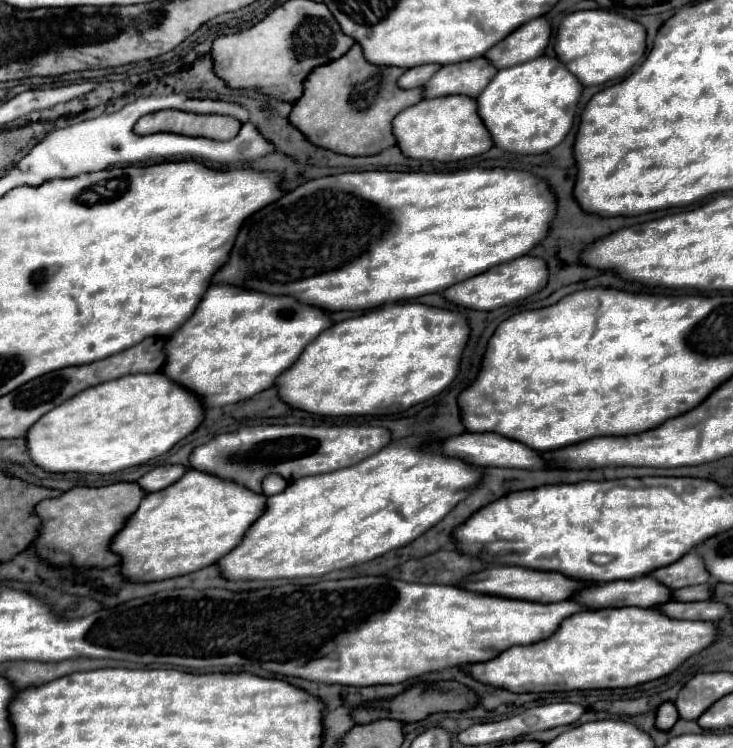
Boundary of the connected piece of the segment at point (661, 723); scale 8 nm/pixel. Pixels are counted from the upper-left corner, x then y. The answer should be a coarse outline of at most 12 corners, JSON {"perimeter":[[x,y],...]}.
{"perimeter":[[672,702],[656,712],[656,728],[666,732],[676,724],[678,712]]}

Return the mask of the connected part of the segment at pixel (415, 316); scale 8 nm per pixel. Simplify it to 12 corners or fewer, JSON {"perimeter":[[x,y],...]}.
{"perimeter":[[462,314],[346,318],[278,378],[316,416],[408,410],[454,380]]}

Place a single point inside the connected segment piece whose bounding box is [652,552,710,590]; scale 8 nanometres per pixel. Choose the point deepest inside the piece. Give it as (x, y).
(688, 571)

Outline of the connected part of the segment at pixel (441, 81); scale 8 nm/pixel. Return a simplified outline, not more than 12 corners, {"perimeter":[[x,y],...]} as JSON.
{"perimeter":[[486,58],[440,68],[424,98],[476,98],[494,78]]}

